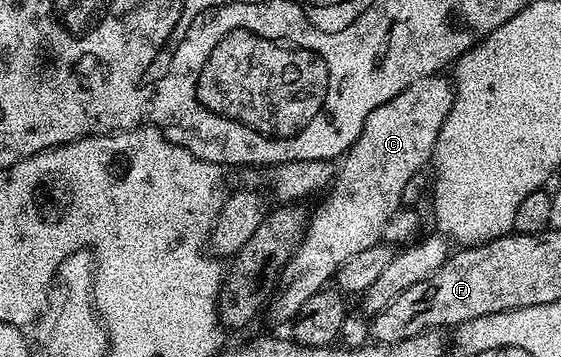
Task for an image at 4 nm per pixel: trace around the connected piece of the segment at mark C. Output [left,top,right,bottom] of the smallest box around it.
[269,75,455,322]

